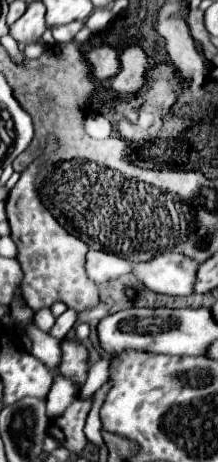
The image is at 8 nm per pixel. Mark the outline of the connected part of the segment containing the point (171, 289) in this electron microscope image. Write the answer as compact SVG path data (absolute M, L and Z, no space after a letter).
M159 254L147 262L135 262L131 274L149 290L169 296L193 294L197 264L183 254Z

